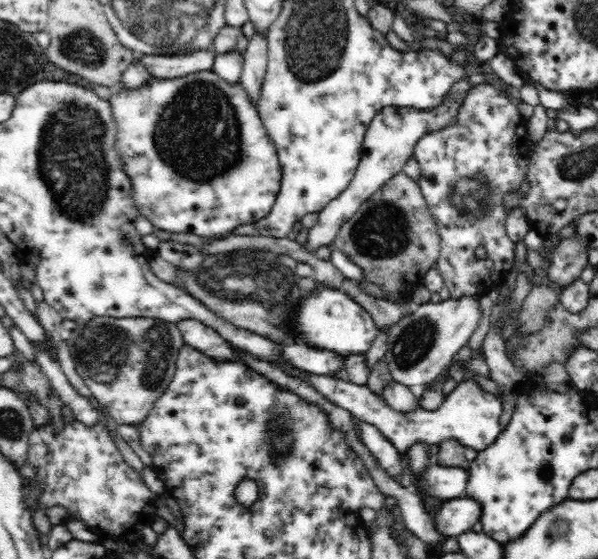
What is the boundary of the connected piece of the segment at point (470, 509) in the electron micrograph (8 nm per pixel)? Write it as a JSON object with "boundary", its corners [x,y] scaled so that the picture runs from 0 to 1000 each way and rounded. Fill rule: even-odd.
{"boundary":[[[781,886],[744,894],[726,921],[724,939],[732,953],[746,961],[763,961],[803,932],[806,905],[803,898]]]}

